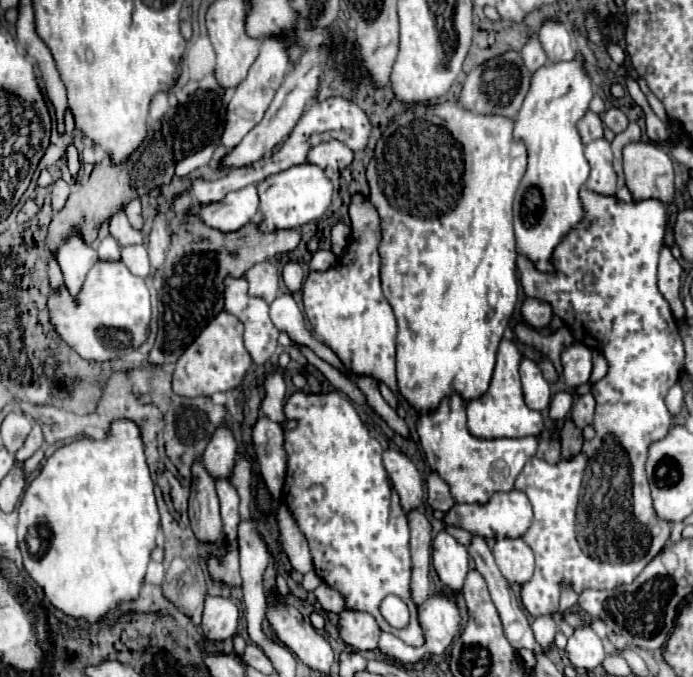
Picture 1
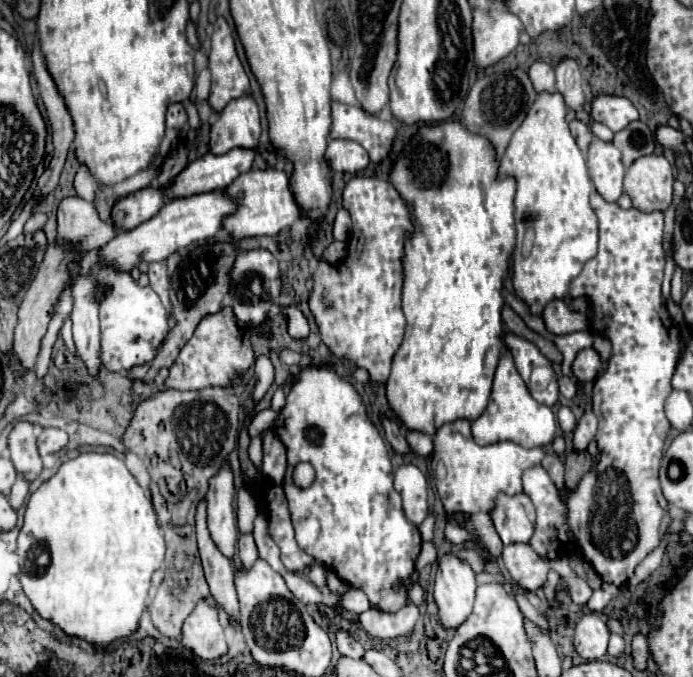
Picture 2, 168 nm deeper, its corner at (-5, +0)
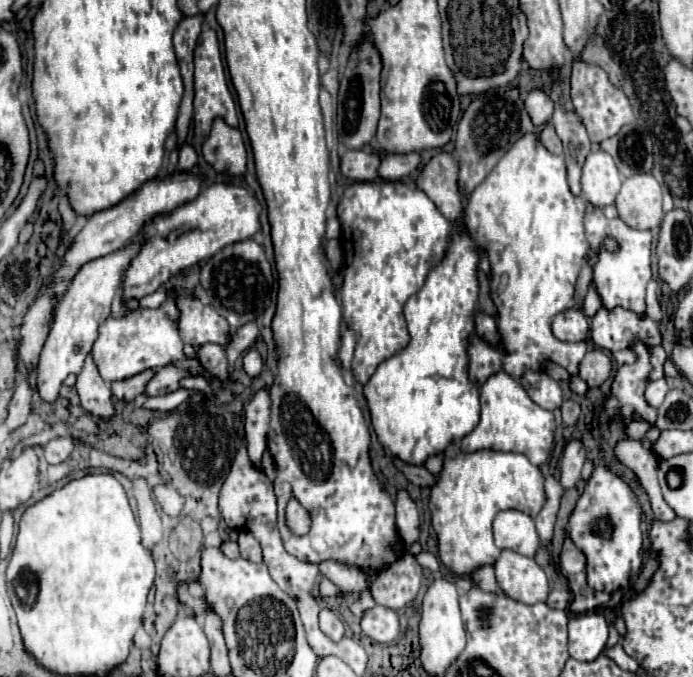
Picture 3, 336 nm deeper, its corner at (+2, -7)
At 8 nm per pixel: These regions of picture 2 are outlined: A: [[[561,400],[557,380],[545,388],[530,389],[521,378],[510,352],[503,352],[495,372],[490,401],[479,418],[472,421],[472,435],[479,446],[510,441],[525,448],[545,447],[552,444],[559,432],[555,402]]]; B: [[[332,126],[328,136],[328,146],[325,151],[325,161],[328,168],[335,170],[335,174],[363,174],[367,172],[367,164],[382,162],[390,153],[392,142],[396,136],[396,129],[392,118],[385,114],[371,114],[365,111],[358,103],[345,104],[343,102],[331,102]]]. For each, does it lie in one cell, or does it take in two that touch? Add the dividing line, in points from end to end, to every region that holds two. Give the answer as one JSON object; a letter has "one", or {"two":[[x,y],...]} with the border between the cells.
{"A":{"two":[[530,389],[529,393],[536,401],[554,408]]},"B":{"two":[[329,140],[336,138],[352,139],[366,152],[371,163]]}}

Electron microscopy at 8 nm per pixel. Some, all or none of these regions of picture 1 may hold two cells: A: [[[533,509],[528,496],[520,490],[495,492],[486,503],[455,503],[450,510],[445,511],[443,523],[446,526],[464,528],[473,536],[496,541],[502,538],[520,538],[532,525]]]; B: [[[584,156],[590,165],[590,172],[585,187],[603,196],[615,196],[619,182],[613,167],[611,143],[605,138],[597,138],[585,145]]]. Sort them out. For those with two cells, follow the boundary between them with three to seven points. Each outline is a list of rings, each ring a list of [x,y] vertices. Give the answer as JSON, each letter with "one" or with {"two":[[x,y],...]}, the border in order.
{"A":"one","B":"one"}

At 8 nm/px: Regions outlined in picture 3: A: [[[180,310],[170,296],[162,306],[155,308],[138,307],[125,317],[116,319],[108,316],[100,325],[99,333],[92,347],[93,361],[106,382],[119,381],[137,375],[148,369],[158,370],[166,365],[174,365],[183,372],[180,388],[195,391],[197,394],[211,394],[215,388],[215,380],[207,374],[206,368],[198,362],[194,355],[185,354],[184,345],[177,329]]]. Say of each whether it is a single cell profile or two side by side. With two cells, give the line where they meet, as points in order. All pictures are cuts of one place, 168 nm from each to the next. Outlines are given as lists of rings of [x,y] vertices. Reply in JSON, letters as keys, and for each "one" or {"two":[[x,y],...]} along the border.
{"A":"one"}

